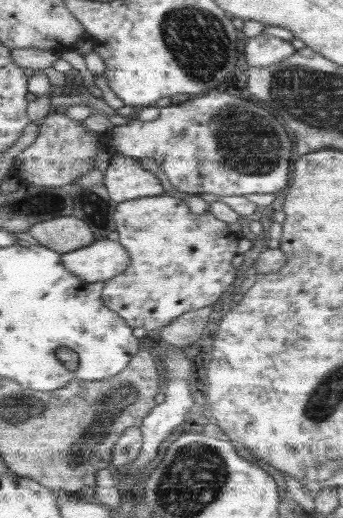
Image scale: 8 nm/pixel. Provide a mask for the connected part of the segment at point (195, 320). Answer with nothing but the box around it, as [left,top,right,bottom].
[160,305,214,349]

